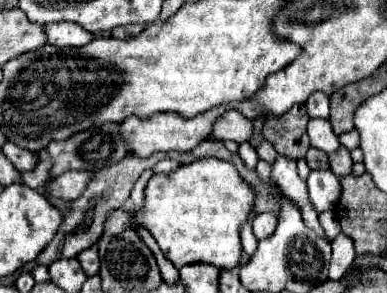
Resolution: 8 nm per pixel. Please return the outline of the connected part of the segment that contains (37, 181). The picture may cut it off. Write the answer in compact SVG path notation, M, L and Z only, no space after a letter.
M42 151L42 153L40 153L40 163L38 163L38 167L36 167L34 171L30 171L30 173L22 173L22 181L24 181L28 187L38 189L38 187L42 187L42 185L50 179L50 167L52 167L52 161L50 161L50 157Z

